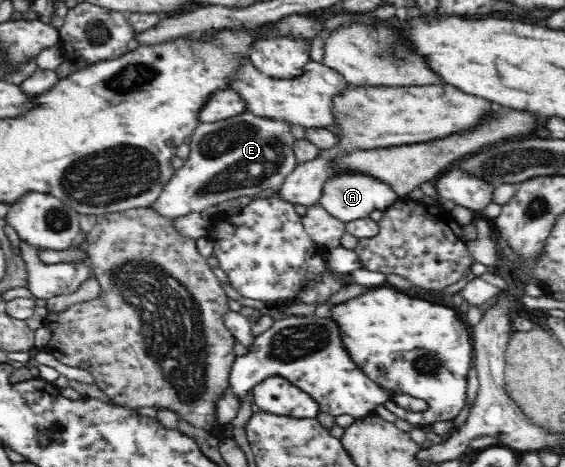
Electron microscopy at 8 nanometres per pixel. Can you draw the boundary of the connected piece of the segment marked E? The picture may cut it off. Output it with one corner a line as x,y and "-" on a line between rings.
252,113
237,115
234,119
225,119
217,123
200,123
195,127
189,143
191,150
184,165
174,171
167,185
163,187
161,195
147,208
151,208
155,215
174,221
177,217
189,213
203,213
207,208
219,205
230,199
242,196
253,196
263,189
279,188
284,179
294,171
299,162
295,158
290,127
284,123
274,123
268,119
260,119

